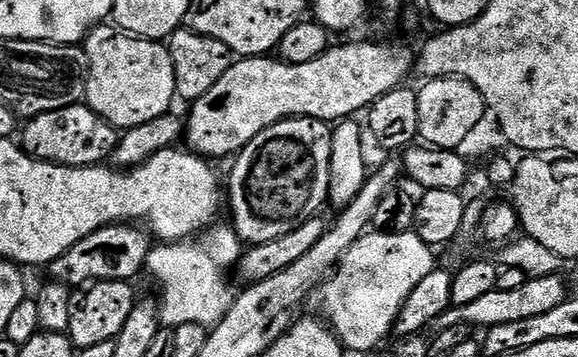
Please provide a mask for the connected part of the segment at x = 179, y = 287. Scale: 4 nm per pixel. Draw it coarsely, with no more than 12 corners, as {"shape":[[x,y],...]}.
{"shape":[[231,226],[153,246],[165,328],[220,323],[238,296]]}

